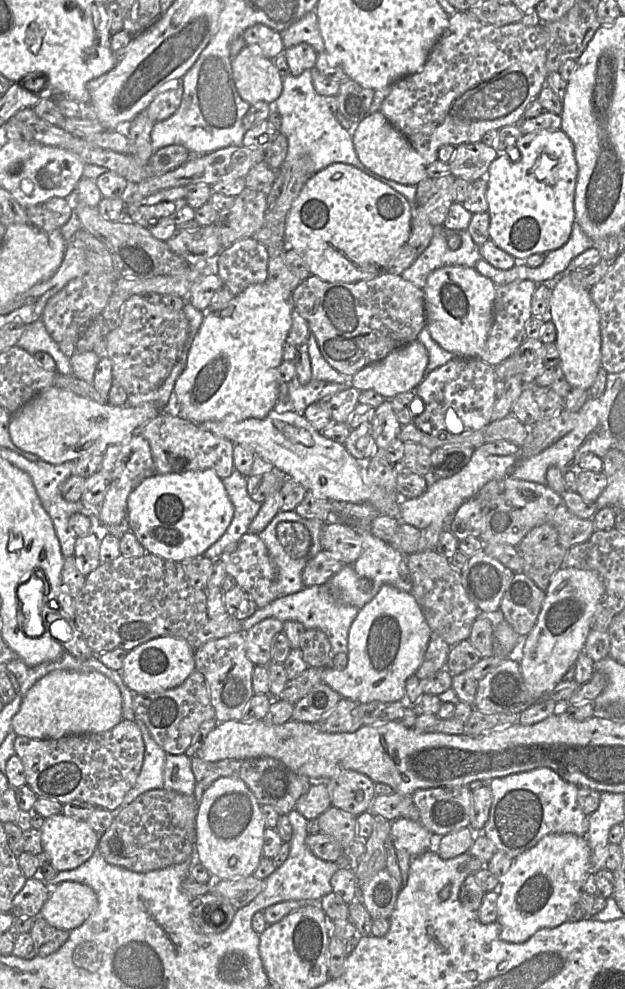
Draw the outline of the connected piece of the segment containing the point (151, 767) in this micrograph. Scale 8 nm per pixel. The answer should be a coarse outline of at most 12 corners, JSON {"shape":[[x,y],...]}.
{"shape":[[142,720],[135,723],[145,744],[144,761],[134,786],[114,817],[143,793],[164,788],[167,753]]}

